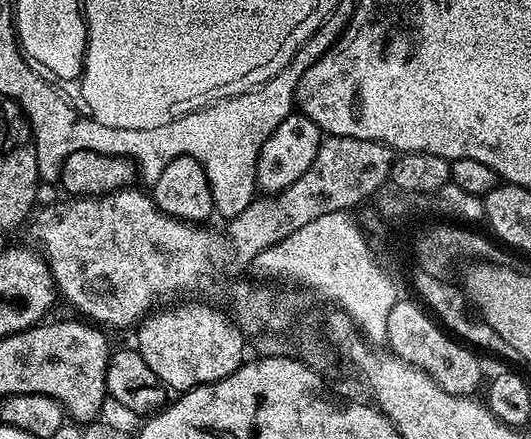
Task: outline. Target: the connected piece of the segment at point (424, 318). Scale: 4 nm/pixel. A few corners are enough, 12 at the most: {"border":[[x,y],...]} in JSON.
{"border":[[417,302],[388,313],[389,350],[448,393],[473,396],[482,367]]}

